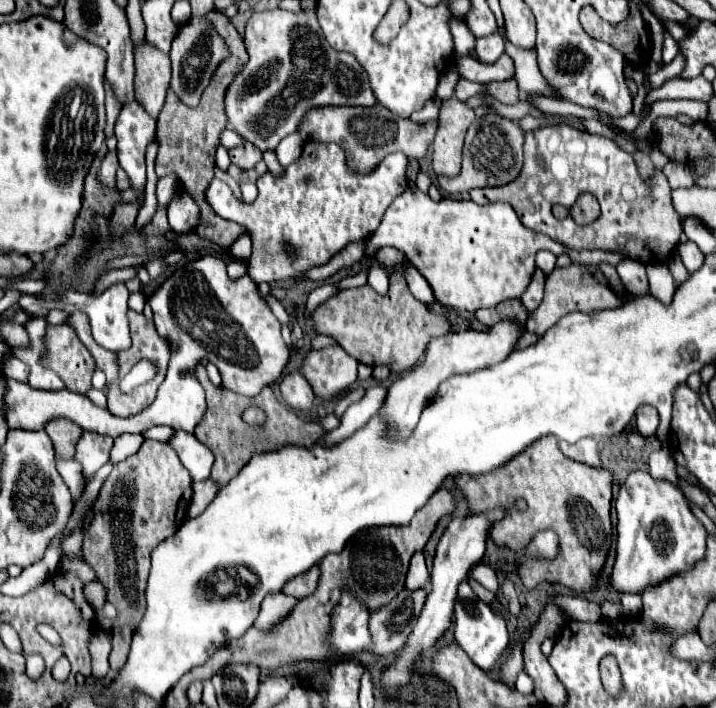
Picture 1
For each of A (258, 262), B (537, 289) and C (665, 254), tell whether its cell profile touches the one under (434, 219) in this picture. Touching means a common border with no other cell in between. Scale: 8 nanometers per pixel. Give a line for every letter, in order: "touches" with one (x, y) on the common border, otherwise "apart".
A: touches (384, 212)
B: touches (529, 282)
C: touches (519, 220)

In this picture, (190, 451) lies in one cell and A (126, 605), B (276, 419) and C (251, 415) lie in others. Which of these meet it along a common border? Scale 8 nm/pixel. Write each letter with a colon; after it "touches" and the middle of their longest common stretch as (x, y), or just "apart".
A: touches (180, 461)
B: touches (209, 449)
C: apart

